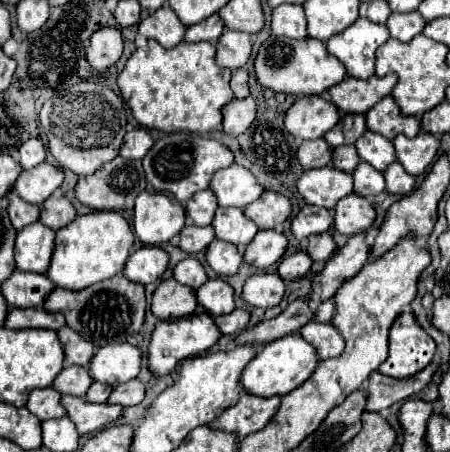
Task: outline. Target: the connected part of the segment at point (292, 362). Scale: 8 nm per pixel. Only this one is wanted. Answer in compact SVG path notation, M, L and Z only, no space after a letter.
M289 334L285 338L279 338L275 342L269 342L257 352L257 356L245 366L241 382L245 386L245 392L257 394L257 396L283 396L291 390L295 390L299 384L303 384L313 370L319 364L319 356L313 344L309 344L303 336L299 334Z

